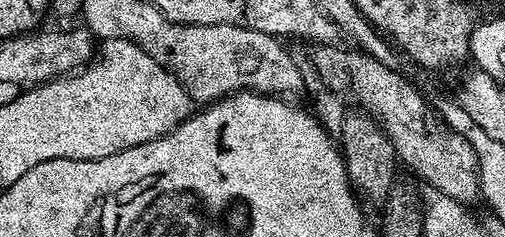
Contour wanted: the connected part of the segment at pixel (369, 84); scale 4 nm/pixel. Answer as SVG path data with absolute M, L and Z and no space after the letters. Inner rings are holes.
M319 43L314 46L315 54L311 57L310 64L319 72L327 88L336 95L344 98L352 97L356 106L362 107L370 113L389 135L389 139L395 148L395 156L400 162L408 165L410 172L415 174L422 182L435 188L451 199L457 199L463 205L470 206L471 201L479 201L479 169L477 155L473 148L443 121L443 118L427 102L422 91L415 85L413 80L408 79L398 68L381 63L371 54L360 51L358 48L346 49L340 43Z

